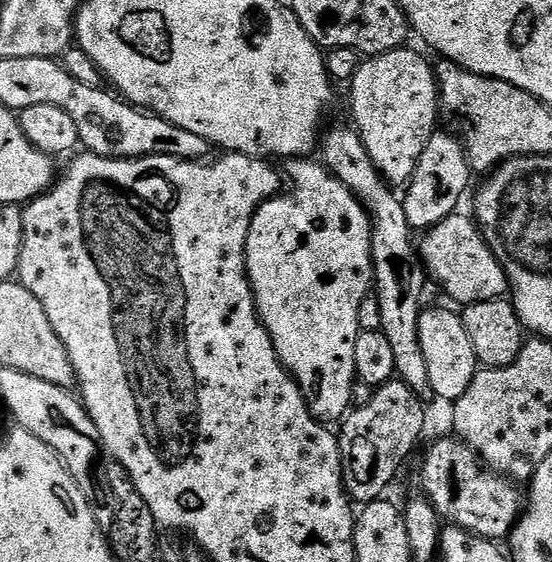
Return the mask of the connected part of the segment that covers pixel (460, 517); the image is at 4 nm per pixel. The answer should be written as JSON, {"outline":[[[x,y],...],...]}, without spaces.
{"outline":[[[444,438],[426,452],[420,470],[422,491],[439,515],[451,525],[490,541],[509,537],[521,519],[524,498],[509,477],[483,466],[479,455],[461,439]]]}

